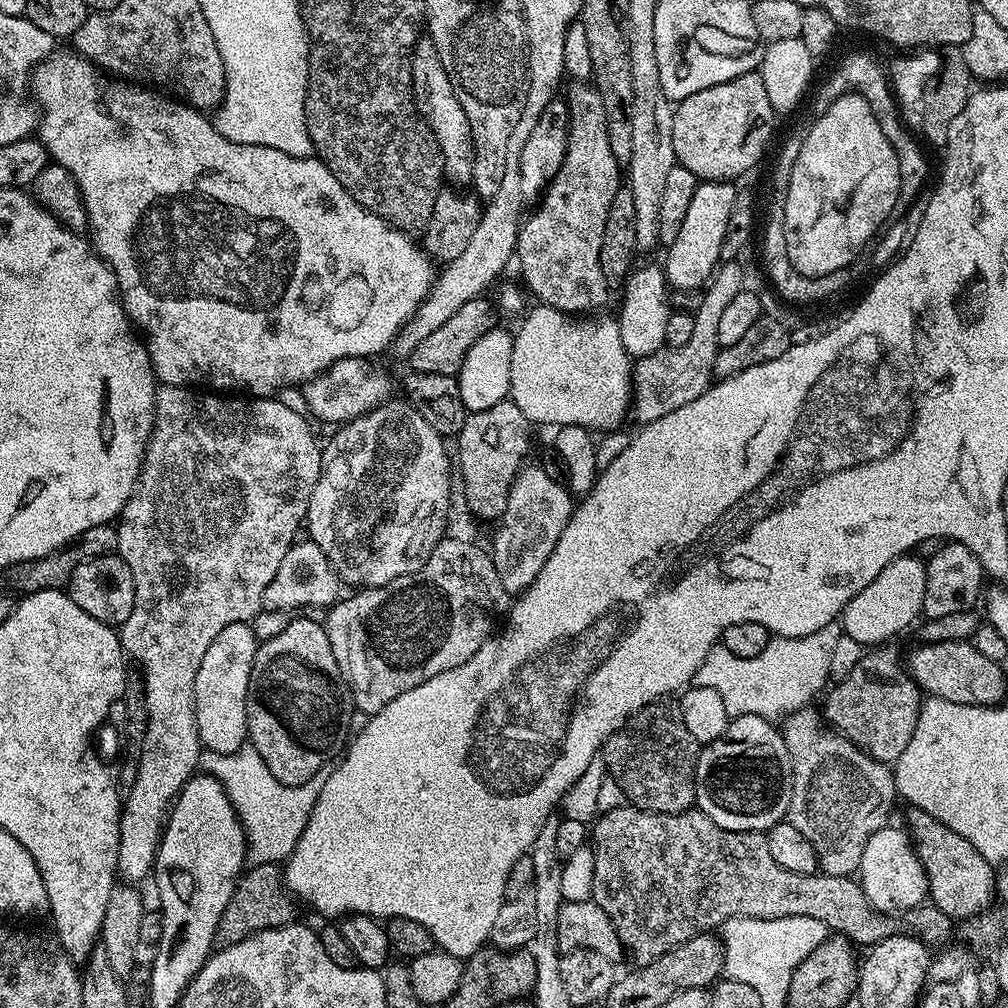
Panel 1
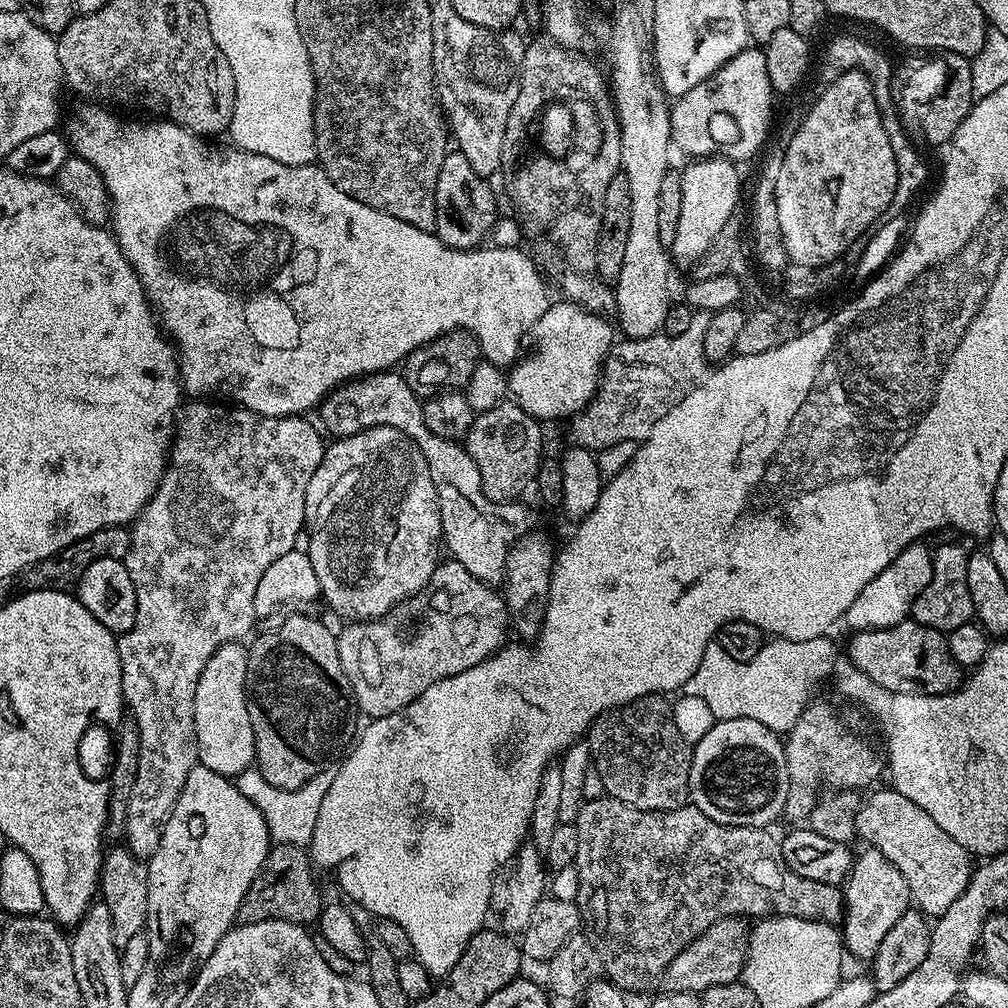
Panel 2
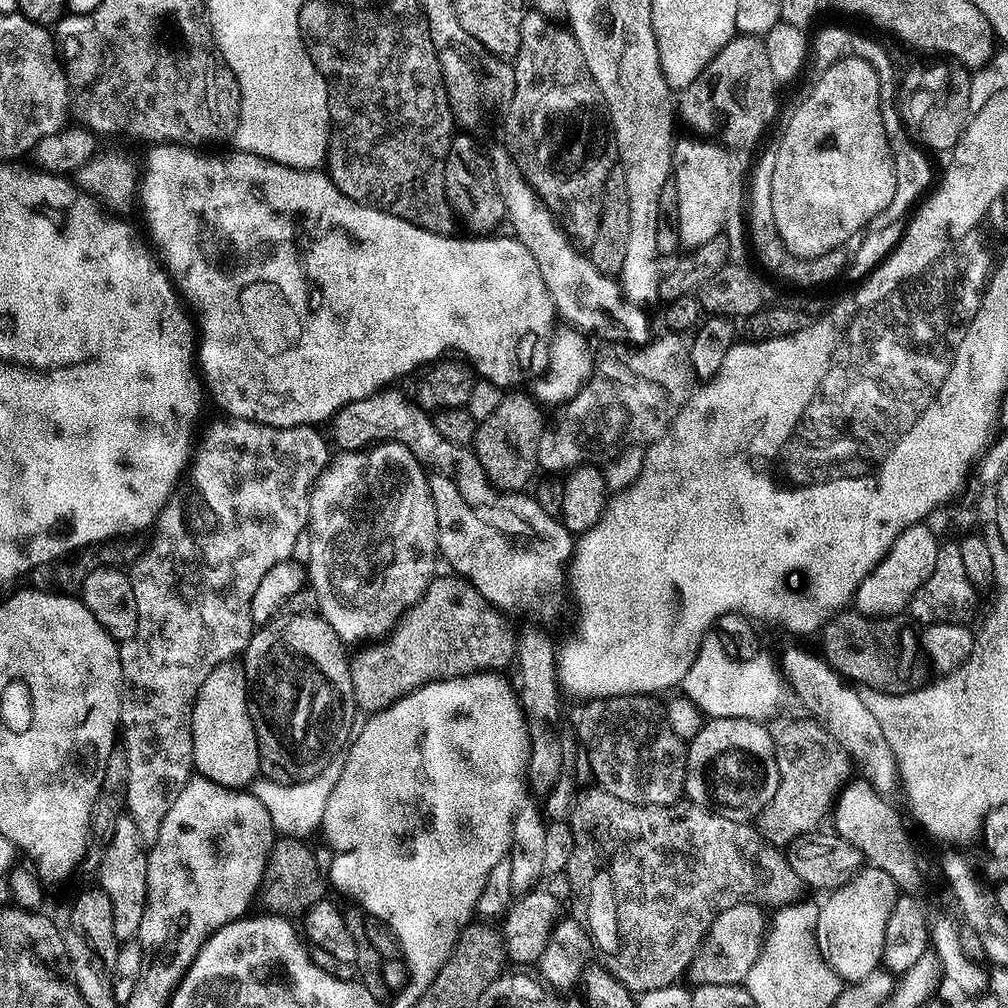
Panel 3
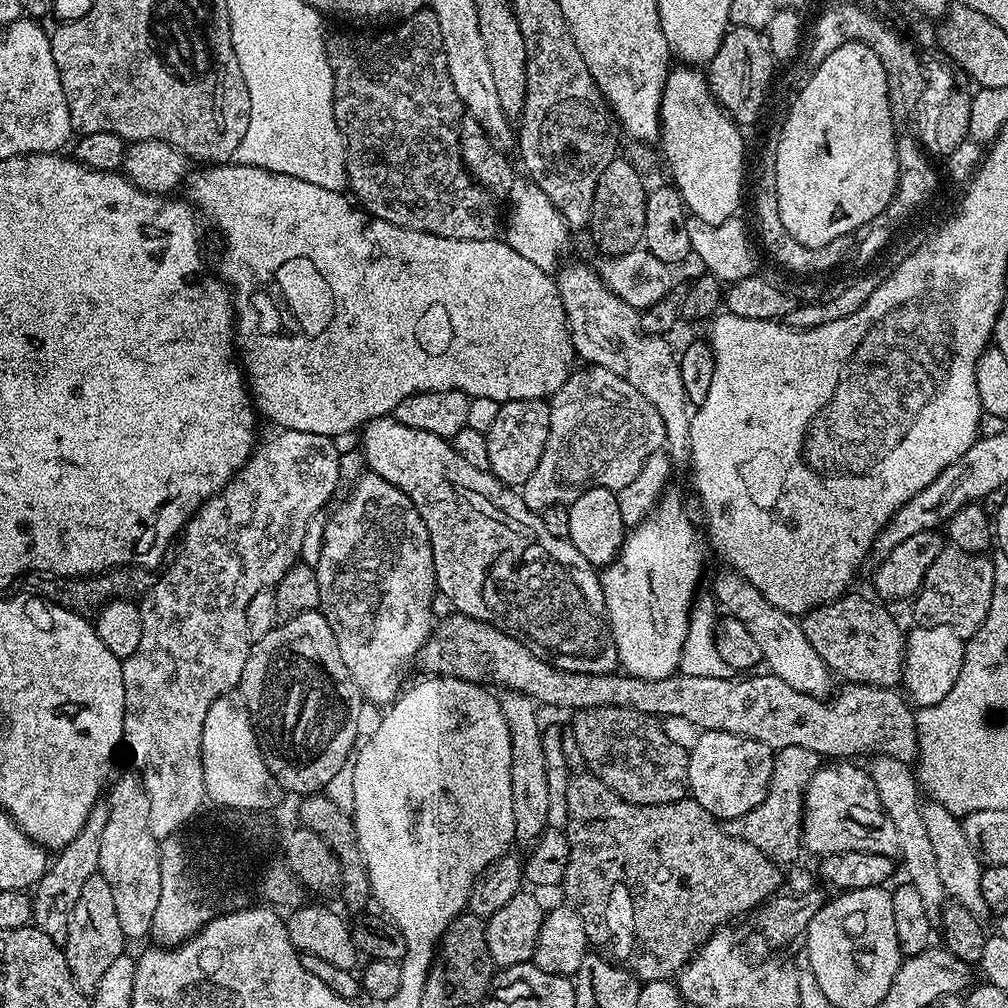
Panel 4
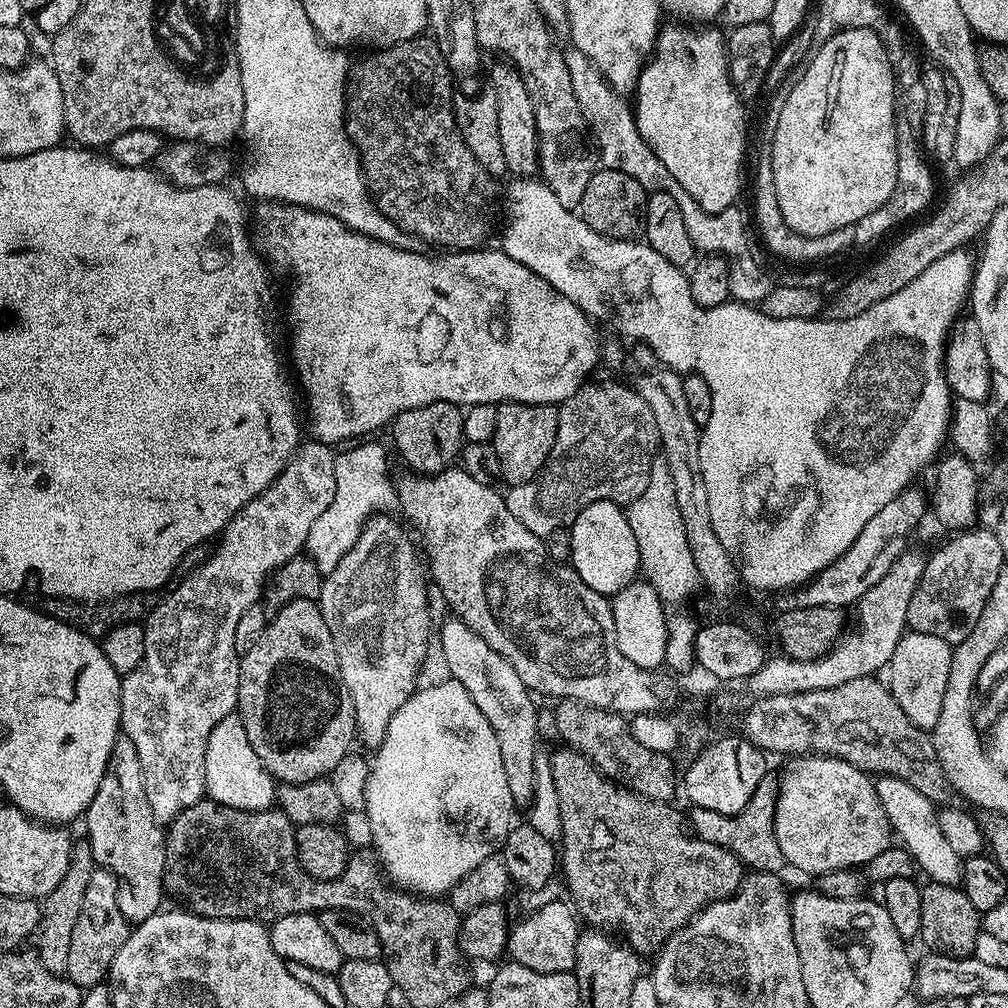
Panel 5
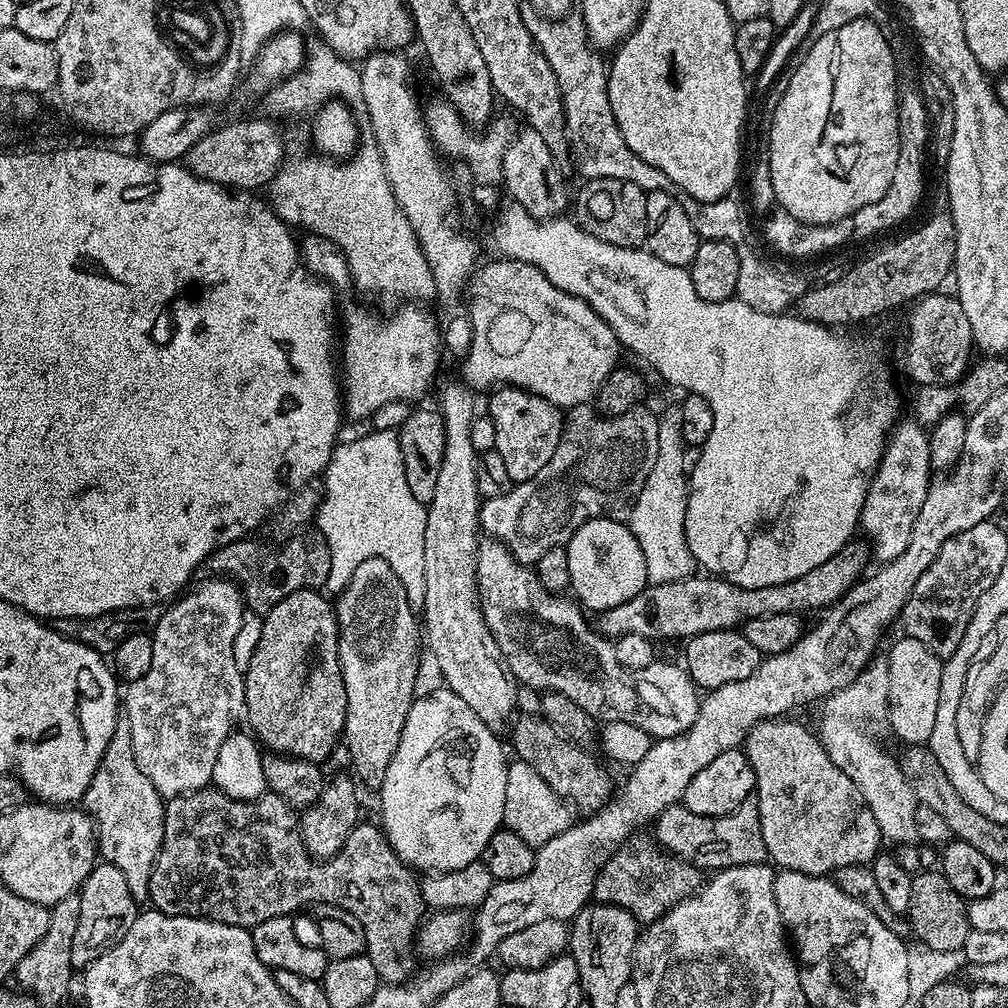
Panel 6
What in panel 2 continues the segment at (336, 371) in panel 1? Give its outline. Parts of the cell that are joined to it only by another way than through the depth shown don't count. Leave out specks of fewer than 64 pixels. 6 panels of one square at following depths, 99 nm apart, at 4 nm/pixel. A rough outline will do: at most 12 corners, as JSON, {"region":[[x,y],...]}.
{"region":[[399,371],[340,384],[318,405],[329,437],[394,426],[440,499],[451,559],[499,585],[523,503],[482,490],[467,447],[423,420]]}

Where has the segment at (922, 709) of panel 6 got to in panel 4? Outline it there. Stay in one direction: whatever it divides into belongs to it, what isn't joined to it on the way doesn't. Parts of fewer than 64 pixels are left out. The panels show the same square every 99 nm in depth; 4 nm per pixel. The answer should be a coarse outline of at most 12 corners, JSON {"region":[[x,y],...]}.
{"region":[[916,626],[904,645],[902,688],[936,704],[958,682],[966,640]]}

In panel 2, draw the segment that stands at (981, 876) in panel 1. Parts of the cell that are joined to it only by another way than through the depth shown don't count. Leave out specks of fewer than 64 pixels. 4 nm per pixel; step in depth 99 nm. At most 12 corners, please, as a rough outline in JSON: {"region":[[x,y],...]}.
{"region":[[885,786],[856,836],[941,916],[968,888],[968,851],[922,806]]}

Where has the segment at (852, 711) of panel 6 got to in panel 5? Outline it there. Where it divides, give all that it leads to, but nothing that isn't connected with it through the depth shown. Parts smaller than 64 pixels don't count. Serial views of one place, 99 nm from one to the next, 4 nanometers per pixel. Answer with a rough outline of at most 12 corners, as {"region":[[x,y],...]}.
{"region":[[897,776],[875,786],[895,839],[931,882],[959,885],[962,857],[937,805]]}

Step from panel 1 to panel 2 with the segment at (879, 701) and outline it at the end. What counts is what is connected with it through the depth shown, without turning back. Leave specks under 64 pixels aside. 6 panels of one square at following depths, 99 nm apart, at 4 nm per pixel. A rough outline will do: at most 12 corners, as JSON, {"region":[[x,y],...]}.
{"region":[[828,704],[786,733],[785,821],[807,821],[823,784],[879,778],[870,745]]}

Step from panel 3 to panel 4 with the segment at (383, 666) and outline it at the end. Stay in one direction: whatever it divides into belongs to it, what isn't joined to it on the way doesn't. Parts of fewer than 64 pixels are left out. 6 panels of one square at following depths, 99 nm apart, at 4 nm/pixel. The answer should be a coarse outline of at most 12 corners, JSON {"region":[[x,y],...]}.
{"region":[[451,615],[429,673],[540,706],[686,718],[773,750],[908,762],[896,688],[824,699],[771,674],[564,672],[493,624]]}

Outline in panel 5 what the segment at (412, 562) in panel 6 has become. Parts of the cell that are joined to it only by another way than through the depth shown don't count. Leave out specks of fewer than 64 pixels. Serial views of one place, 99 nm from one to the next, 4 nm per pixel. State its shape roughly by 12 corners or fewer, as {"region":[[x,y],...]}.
{"region":[[356,442],[334,462],[334,499],[307,555],[327,574],[369,519],[395,509],[388,452]]}

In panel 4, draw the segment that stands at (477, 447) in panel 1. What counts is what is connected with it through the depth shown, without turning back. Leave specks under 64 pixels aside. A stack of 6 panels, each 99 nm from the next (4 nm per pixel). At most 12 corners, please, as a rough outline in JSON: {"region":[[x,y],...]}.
{"region":[[505,400],[486,434],[487,471],[523,486],[554,422],[544,400]]}

